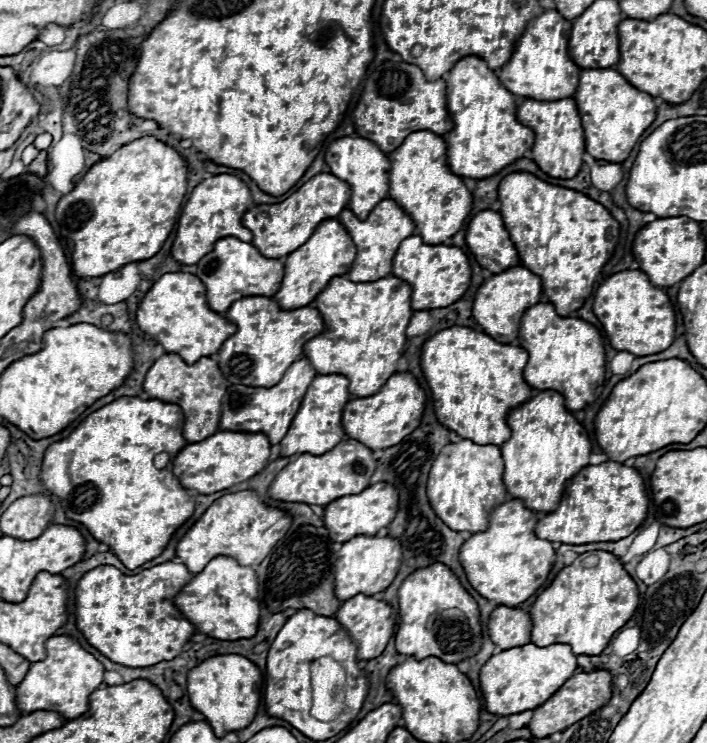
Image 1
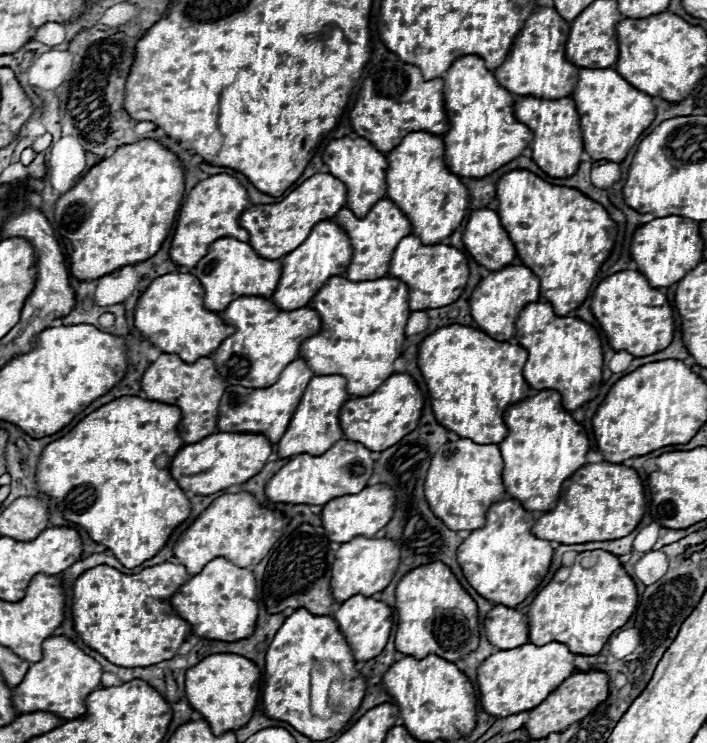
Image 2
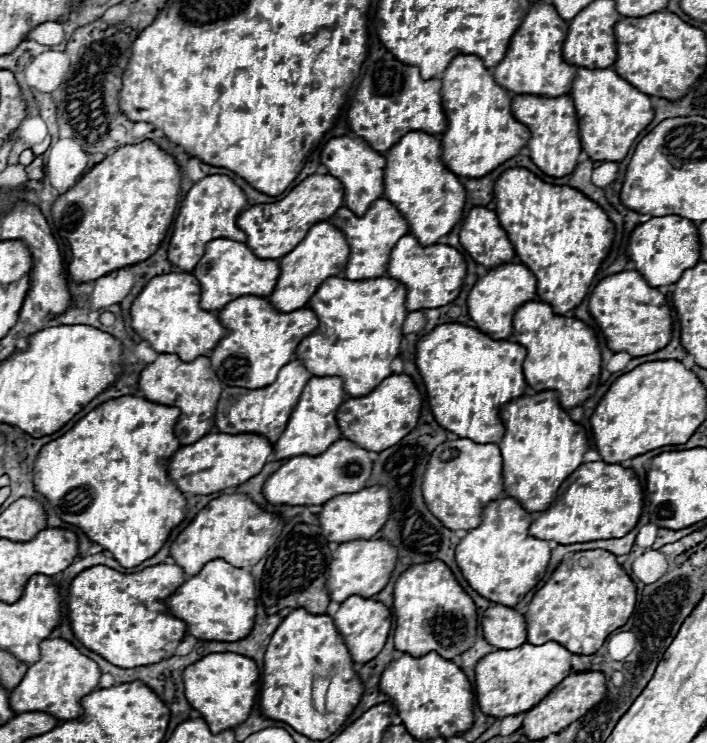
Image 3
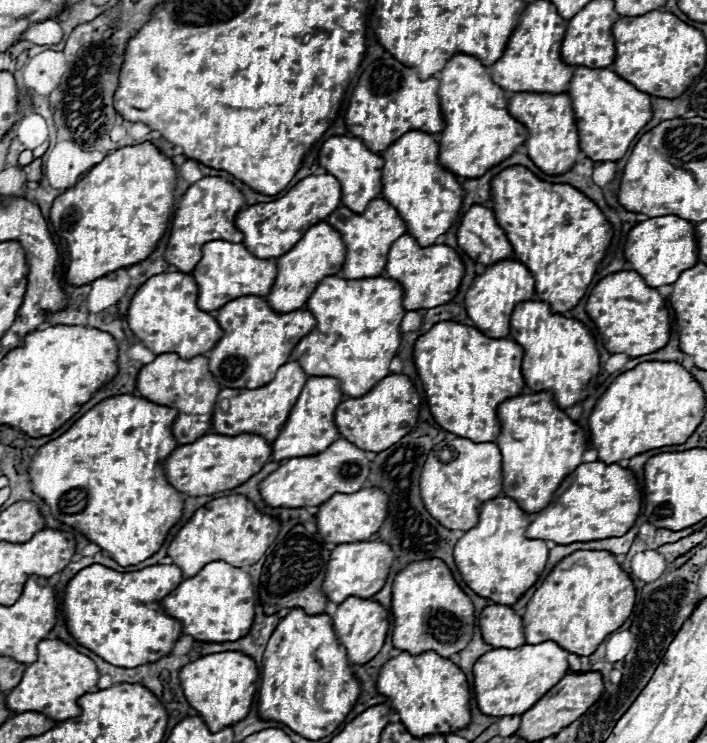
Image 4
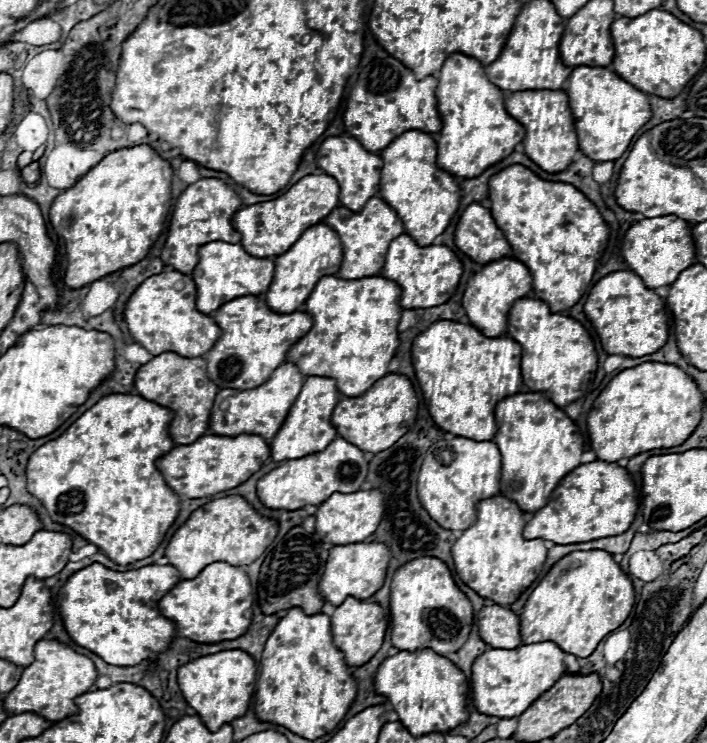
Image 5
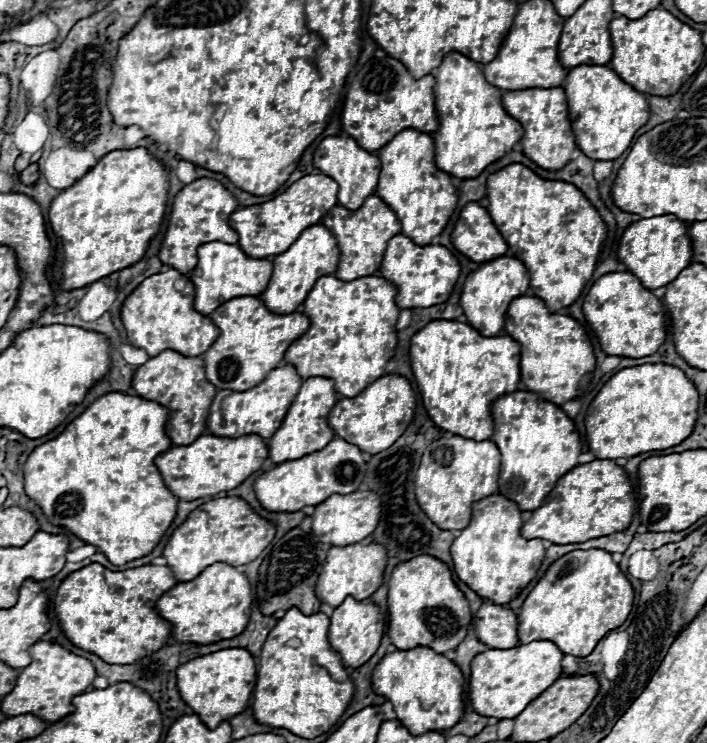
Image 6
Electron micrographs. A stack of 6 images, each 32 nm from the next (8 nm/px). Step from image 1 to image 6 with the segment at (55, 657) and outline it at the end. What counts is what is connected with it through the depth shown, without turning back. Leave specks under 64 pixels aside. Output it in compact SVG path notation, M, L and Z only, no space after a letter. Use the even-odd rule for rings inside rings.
M36 642L30 654L32 654L32 662L20 672L14 690L2 698L2 712L8 716L40 714L40 718L48 718L48 722L56 722L72 714L76 710L72 698L84 694L96 678L96 670L92 662L88 658L76 656L74 652L66 650L56 642Z

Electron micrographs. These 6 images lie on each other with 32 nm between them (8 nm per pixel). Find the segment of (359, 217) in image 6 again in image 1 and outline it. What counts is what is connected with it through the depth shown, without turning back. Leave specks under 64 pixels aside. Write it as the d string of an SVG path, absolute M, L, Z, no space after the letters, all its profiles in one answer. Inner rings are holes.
M392 200L380 202L366 220L358 220L350 210L340 212L340 216L336 220L344 224L344 228L350 232L350 236L358 248L356 260L348 272L348 278L352 282L374 282L374 280L390 276L392 260L394 260L398 246L402 244L402 240L410 238L416 230L412 218L408 218L408 214L404 214L404 210L400 210L400 206L396 206L396 202L392 202Z

